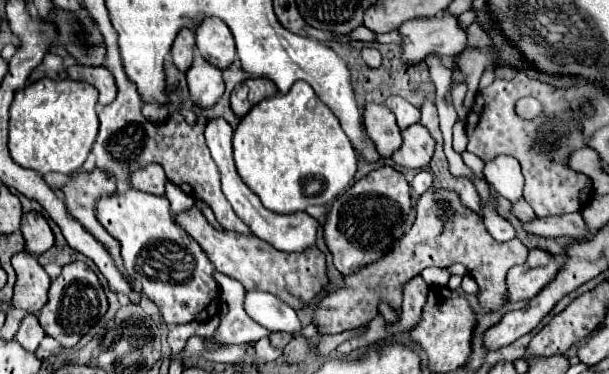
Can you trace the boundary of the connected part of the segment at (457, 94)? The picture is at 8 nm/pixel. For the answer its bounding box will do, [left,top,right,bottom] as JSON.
[451,82,467,122]

